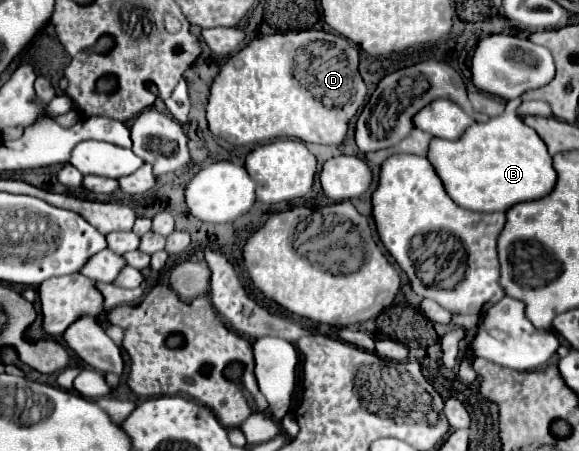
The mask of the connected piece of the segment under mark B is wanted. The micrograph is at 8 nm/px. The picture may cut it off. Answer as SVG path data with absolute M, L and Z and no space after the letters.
M520 100L506 104L506 110L482 124L472 124L458 140L432 138L428 160L442 180L446 192L462 208L476 212L506 212L510 206L546 196L556 184L556 170L544 140L516 116Z

